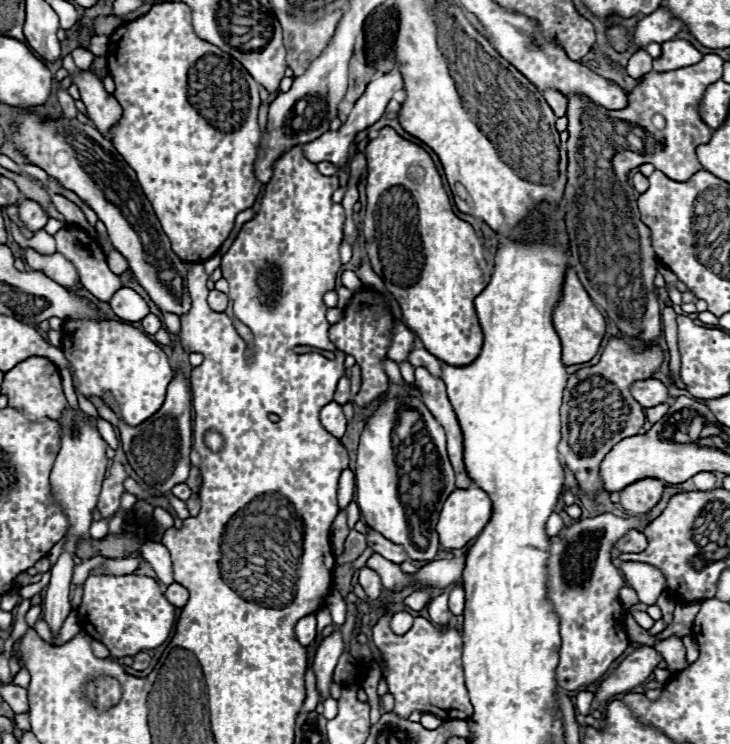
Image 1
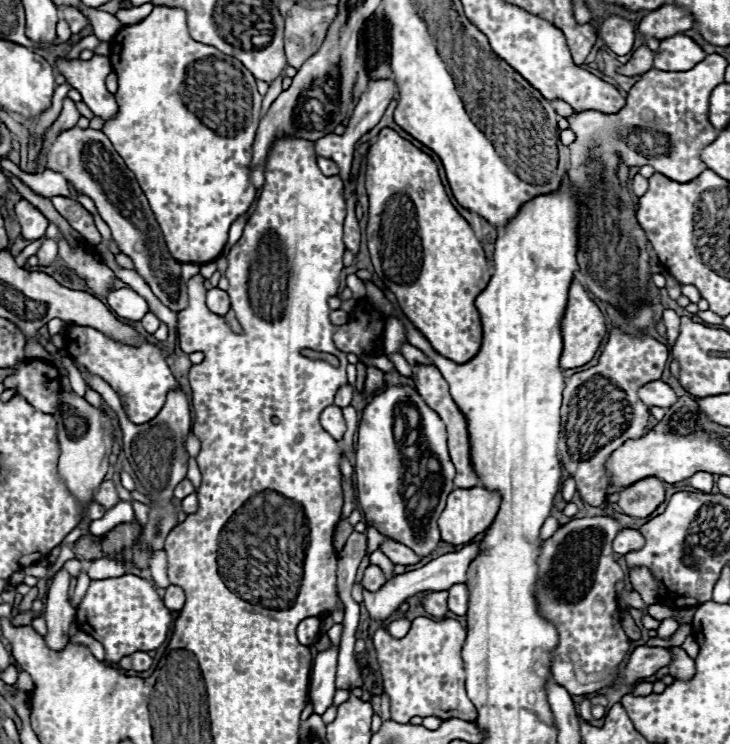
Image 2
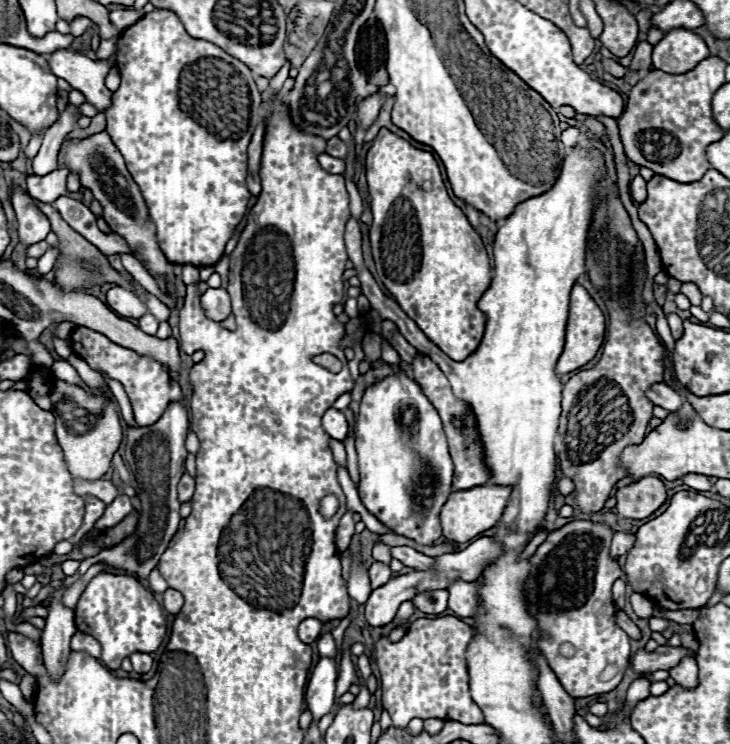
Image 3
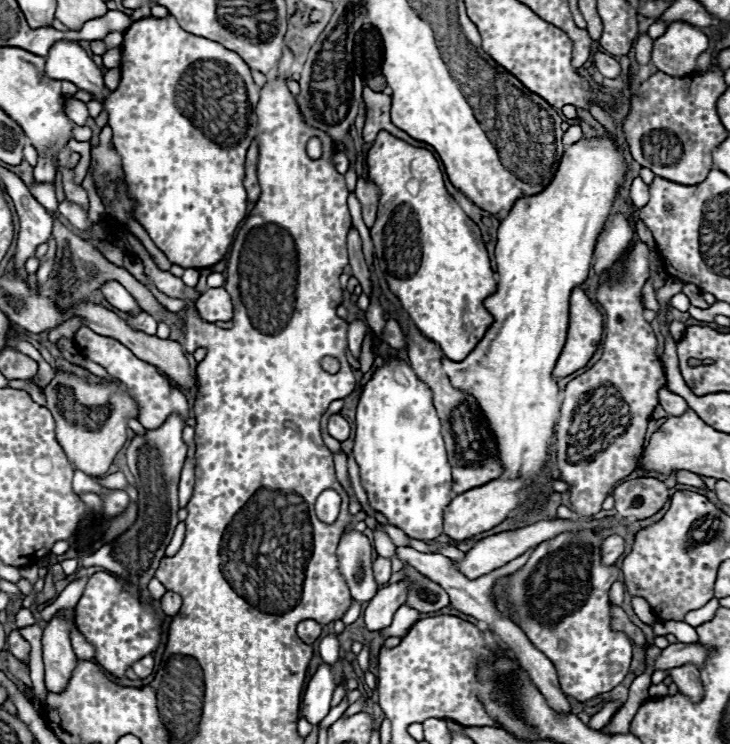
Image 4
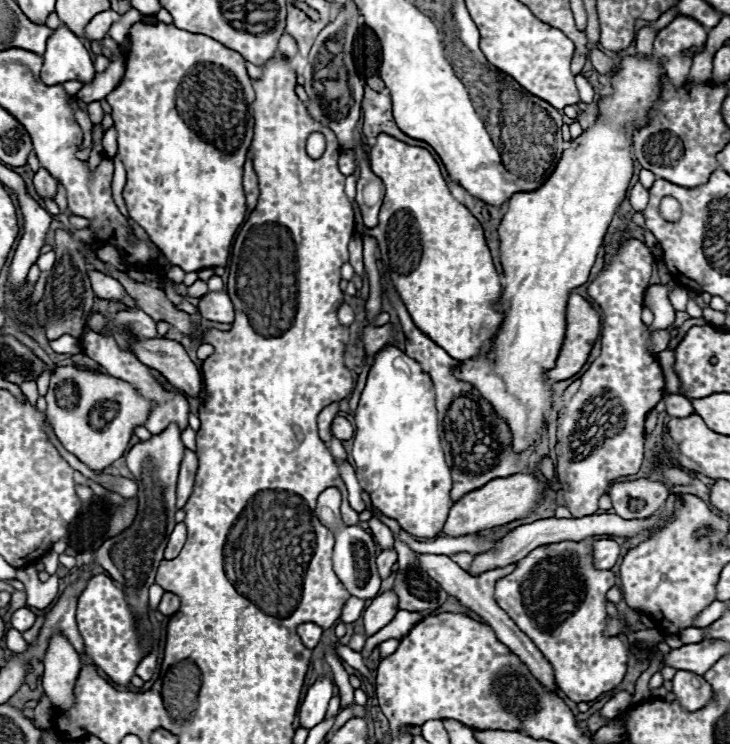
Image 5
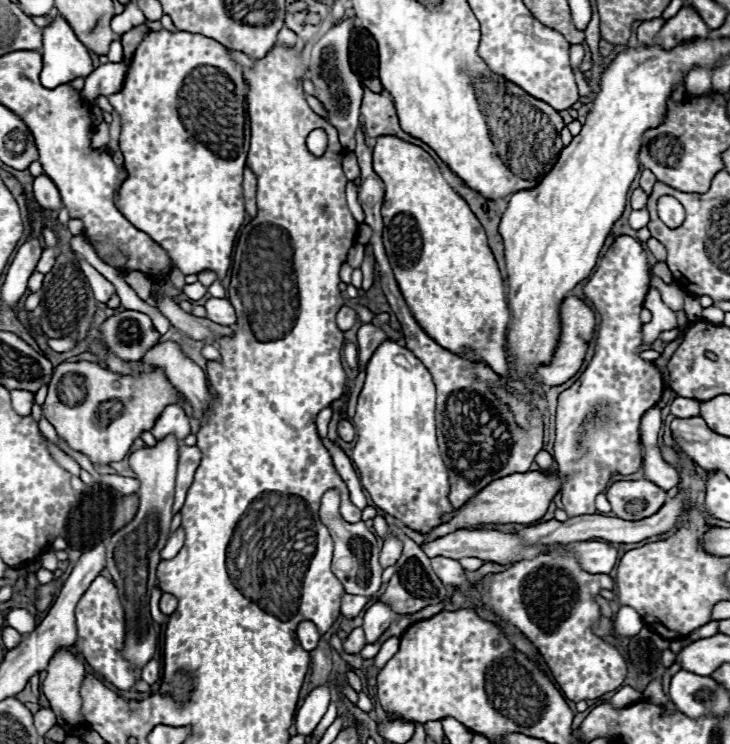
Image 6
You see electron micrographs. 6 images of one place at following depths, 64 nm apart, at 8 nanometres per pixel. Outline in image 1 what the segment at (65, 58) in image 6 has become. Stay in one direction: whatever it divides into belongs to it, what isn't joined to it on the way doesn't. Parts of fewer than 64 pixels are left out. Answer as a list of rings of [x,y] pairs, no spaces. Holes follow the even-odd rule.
[[[96,58],[90,66],[90,70],[80,70],[74,74],[74,84],[80,88],[82,102],[86,104],[88,118],[94,122],[94,126],[102,132],[102,136],[110,138],[110,130],[120,122],[122,118],[122,108],[116,102],[112,94],[108,94],[94,74],[94,70],[104,70],[106,72],[106,58]]]

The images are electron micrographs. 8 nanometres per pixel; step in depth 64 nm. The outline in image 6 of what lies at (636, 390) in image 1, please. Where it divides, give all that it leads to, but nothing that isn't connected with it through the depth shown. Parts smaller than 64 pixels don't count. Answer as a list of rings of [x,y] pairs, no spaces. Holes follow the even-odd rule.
[[[674,398],[670,404],[670,414],[674,414],[676,418],[690,418],[690,416],[698,416],[700,414],[700,406],[698,400],[692,398]]]

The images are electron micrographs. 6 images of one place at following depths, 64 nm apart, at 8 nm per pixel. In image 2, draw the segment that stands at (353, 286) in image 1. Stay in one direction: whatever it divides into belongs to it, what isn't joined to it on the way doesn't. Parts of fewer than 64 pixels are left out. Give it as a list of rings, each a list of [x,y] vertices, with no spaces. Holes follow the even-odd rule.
[[[350,274],[346,278],[346,285],[352,290],[355,299],[360,299],[366,296],[366,288],[364,282],[355,274]]]

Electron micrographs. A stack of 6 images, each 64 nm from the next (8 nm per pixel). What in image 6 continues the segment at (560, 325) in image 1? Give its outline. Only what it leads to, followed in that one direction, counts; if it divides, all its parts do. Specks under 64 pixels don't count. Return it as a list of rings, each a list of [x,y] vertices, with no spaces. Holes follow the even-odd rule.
[[[568,296],[564,300],[564,304],[560,308],[560,322],[562,322],[562,334],[560,334],[560,342],[558,342],[558,348],[554,352],[552,364],[536,368],[536,374],[538,374],[538,378],[544,386],[546,384],[548,386],[564,384],[568,378],[572,378],[580,370],[584,356],[586,356],[586,350],[588,350],[588,342],[592,340],[592,334],[594,334],[594,328],[596,328],[594,312],[576,296]]]

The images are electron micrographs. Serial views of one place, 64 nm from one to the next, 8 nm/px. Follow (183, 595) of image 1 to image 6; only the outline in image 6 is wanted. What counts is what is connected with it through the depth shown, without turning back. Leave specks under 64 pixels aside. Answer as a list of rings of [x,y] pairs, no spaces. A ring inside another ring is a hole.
[[[162,594],[162,598],[160,598],[160,610],[162,610],[162,614],[166,614],[166,616],[170,616],[174,610],[176,610],[176,606],[178,606],[178,600],[172,596],[172,594]]]

